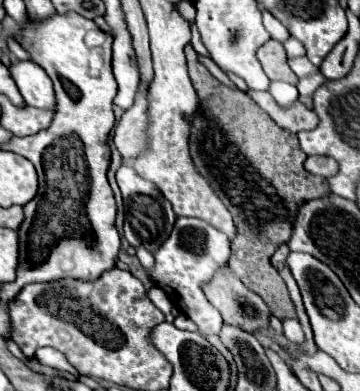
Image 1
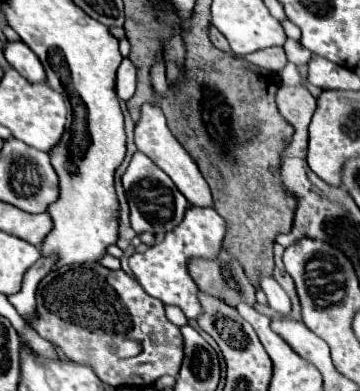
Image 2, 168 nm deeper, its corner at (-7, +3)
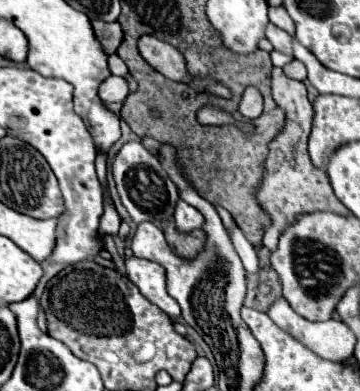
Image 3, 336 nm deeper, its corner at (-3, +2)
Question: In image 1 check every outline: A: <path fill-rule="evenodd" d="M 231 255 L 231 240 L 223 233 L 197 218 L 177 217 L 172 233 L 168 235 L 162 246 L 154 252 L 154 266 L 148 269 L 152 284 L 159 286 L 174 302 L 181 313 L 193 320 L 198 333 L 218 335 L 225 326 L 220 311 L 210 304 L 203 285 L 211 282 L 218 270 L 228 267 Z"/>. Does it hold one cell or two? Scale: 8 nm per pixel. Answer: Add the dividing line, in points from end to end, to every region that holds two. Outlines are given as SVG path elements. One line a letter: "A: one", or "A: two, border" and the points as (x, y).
A: one

